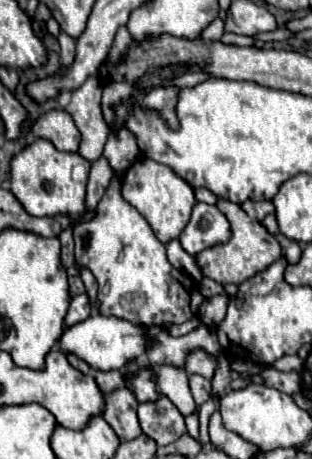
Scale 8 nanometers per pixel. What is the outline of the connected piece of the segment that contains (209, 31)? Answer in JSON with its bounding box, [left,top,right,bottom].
[201,16,223,40]

